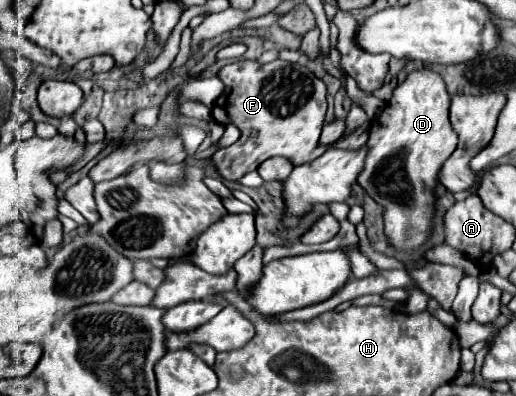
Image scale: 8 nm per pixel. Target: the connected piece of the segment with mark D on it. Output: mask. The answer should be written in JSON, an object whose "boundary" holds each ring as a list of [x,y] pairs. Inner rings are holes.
{"boundary":[[[422,67],[396,87],[394,97],[370,127],[370,151],[356,183],[384,209],[388,243],[404,253],[414,253],[432,237],[438,171],[458,145],[458,135],[448,121],[448,107],[450,95],[442,77]]]}

